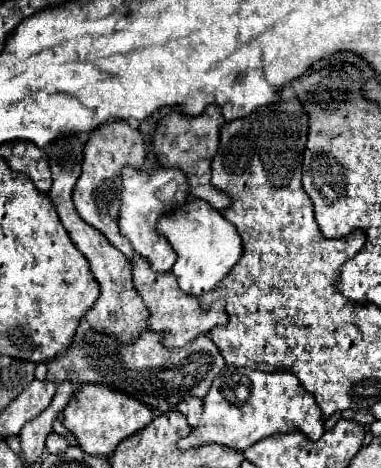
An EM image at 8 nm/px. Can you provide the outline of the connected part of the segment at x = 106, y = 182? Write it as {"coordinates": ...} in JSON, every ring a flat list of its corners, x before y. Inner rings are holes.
{"coordinates":[[115,120,99,126,91,132,89,140,83,148,83,162,81,162,81,176,73,188,73,204,77,214,97,228,107,240,117,246,125,256,129,256,129,262,133,260,135,252,129,248,129,240,121,238,117,228,117,208,119,208,119,196,121,196,121,170,123,166,143,166,147,156,147,142,143,140,141,132,131,128,125,120]]}

